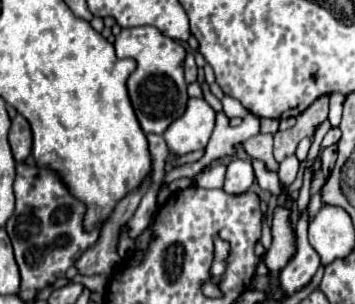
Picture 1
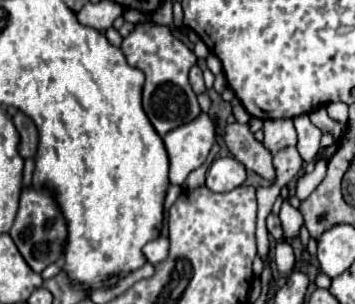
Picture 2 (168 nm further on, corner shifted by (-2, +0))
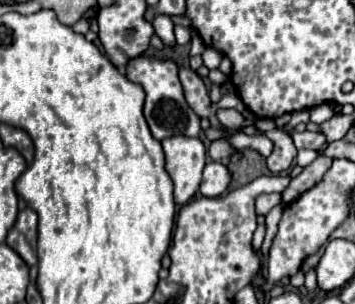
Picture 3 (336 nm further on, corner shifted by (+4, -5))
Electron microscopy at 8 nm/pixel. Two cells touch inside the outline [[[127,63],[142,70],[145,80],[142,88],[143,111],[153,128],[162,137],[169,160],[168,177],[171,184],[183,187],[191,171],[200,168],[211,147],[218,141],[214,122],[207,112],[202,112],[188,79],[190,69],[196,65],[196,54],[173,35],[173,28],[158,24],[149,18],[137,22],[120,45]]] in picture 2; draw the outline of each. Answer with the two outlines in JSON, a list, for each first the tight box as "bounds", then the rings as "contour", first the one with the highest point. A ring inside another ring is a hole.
[{"bounds":[120,17,201,137],"contour":[[[152,17],[137,22],[131,34],[123,38],[120,49],[127,63],[142,70],[145,75],[142,88],[143,111],[159,136],[164,137],[167,132],[199,116],[201,108],[188,79],[190,69],[198,59],[186,44],[173,35],[172,27],[158,24]]]},{"bounds":[162,111,218,187],"contour":[[[201,111],[194,120],[162,137],[169,160],[171,184],[183,187],[188,174],[205,163],[211,147],[218,141],[215,130],[209,114]]]}]

